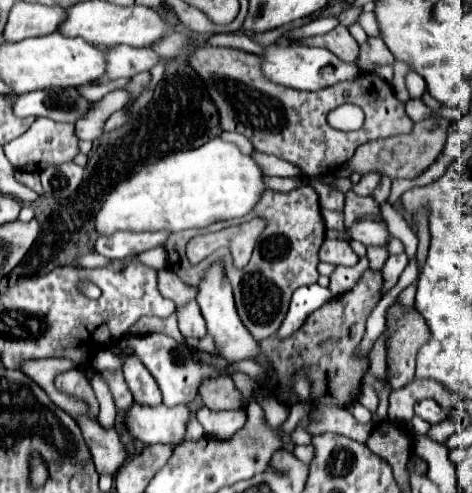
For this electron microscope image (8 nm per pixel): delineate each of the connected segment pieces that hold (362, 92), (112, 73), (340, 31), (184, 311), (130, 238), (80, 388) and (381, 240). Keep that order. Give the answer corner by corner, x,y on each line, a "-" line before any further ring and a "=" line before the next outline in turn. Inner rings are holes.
198,44
188,54
188,62
194,72
198,72
210,100
220,112
222,130
244,134
254,150
274,154
298,166
308,178
330,176
332,170
342,168
354,156
360,144
392,134
410,134
414,126
404,112
404,102
396,98
392,86
370,72
360,72
358,80
346,80
324,90
306,92
264,80
264,74
260,72
260,56
244,50
-
342,104
354,104
364,110
362,128
342,132
328,124
328,114
=
112,46
108,48
108,68
106,78
118,80
118,78
132,78
138,72
150,70
158,60
168,62
170,58
160,58
150,48
132,48
132,46
=
338,24
334,30
326,32
326,34
313,36
298,41
299,44
306,46
315,47
329,47
329,42
331,42
331,51
338,56
342,61
347,63
353,63
359,56
359,45
350,36
348,28
=
196,300
188,302
178,310
178,324
184,338
204,338
206,336
206,322
200,314
=
118,232
114,236
100,236
94,242
94,250
110,260
120,260
162,246
166,238
168,232
=
70,370
70,372
64,372
64,374
56,376
56,388
64,394
80,398
86,404
88,416
92,420
98,416
98,400
94,396
94,390
92,390
90,382
78,370
=
360,220
348,230
350,230
350,236
362,242
364,246
384,246
388,244
388,238
390,238
386,224
380,220

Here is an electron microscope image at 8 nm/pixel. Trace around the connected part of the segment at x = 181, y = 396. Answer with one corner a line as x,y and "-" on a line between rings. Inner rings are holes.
144,334
144,336
128,336
124,342
128,342
136,356
142,360
142,364
150,370
150,374
154,376
154,380
158,382
160,390
162,390
162,398
166,406
178,406
178,404
190,404
196,394
198,394
198,386
202,384
204,378
214,378
218,376
218,368
214,366
206,366
206,364
196,364
190,356
190,352
180,346
174,338
166,336
166,334

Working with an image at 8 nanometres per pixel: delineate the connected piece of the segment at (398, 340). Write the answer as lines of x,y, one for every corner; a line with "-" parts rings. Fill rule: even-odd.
398,302
390,306
388,318
392,320
390,330
394,330
392,336
388,338
388,380
394,382
394,388
402,388
414,380
416,352
420,350
420,344
428,342
428,326
426,326
426,320
420,316
420,312
404,310

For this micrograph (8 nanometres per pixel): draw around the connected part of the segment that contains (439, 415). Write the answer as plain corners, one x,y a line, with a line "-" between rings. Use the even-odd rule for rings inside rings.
430,398
416,402
414,404
414,414
420,416
422,420
426,420
428,424
438,424
438,422
448,418
448,412
444,412
440,408
440,404
436,400
430,400

